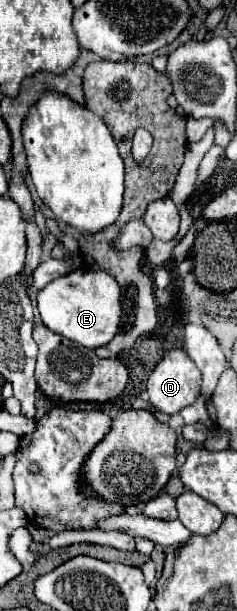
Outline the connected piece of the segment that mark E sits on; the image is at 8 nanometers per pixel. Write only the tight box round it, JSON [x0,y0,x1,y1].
[38,269,128,349]

